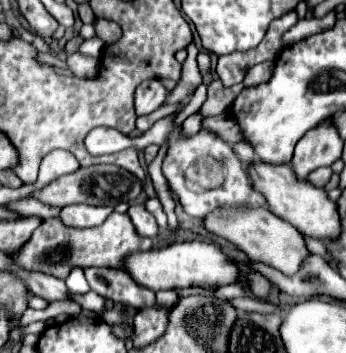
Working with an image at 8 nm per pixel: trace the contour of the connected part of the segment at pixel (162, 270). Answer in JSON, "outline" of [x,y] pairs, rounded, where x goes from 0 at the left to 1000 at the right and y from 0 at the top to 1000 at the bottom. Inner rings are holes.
{"outline":[[[555,680],[526,691],[497,691],[439,714],[393,714],[370,742],[370,776],[410,810],[434,822],[497,822],[497,816],[543,816],[572,810],[590,822],[624,822],[647,805],[682,805],[699,782],[688,748],[659,731],[624,691],[595,680]]]}

